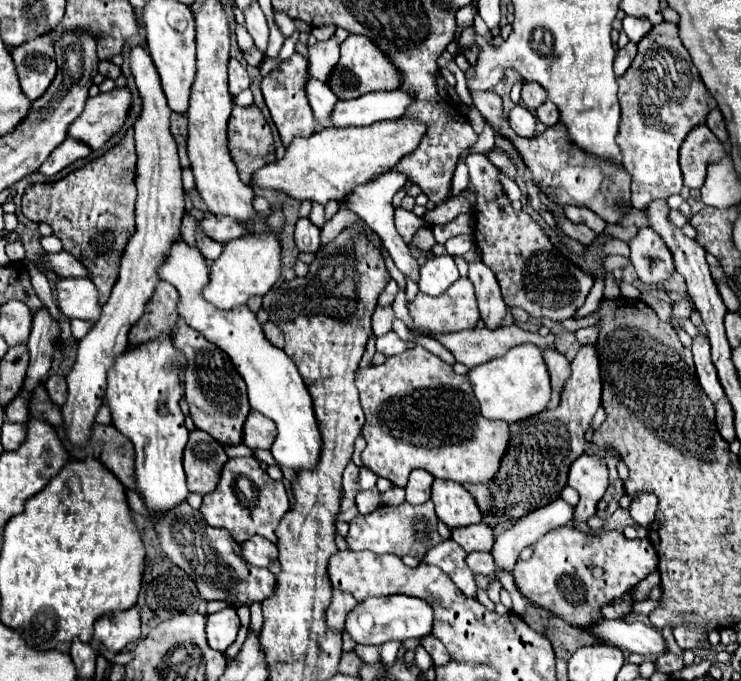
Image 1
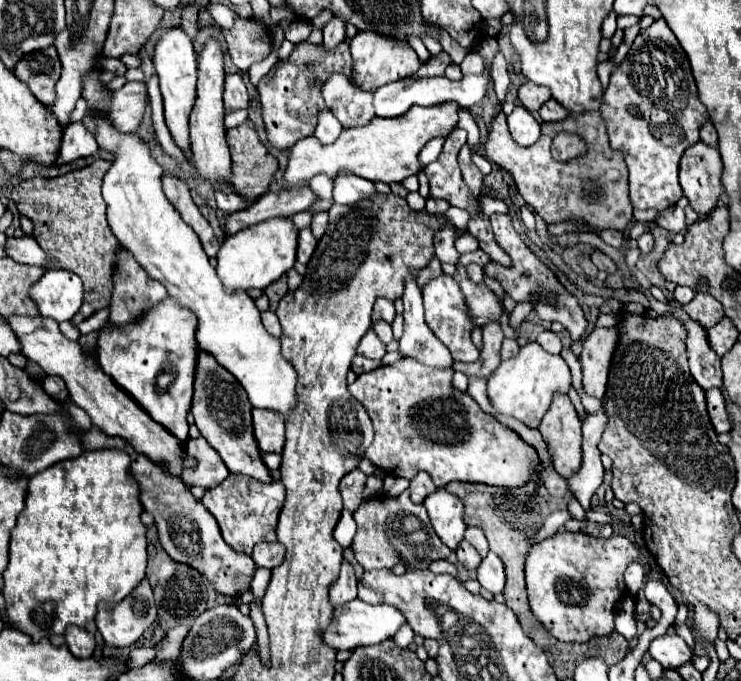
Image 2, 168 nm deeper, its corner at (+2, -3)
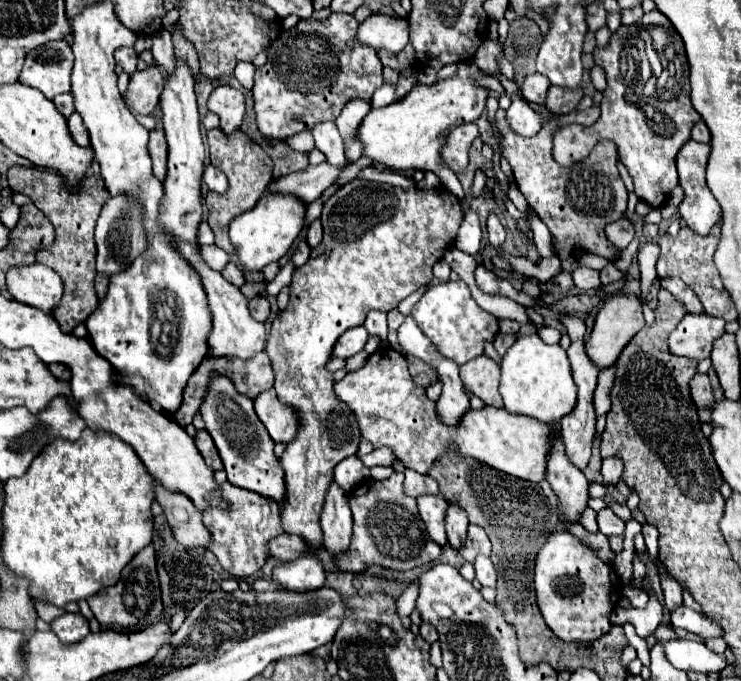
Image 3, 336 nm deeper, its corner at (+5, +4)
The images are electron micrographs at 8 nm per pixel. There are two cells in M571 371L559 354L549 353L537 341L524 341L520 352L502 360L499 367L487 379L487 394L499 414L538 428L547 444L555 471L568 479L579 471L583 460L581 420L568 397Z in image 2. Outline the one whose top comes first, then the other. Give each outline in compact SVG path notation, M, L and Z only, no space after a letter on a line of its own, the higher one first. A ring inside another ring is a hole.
M524 341L520 352L510 359L502 360L499 367L487 379L487 394L499 414L538 428L554 395L567 395L571 386L571 371L559 354L549 353L537 341Z
M554 395L538 431L547 444L555 471L568 479L583 460L581 420L568 395Z

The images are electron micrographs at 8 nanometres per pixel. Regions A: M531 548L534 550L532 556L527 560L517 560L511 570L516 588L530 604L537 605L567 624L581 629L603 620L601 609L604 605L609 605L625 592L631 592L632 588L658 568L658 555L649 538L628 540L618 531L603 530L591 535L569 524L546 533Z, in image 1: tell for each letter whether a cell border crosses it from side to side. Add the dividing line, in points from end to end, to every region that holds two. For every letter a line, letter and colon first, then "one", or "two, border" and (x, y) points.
A: one

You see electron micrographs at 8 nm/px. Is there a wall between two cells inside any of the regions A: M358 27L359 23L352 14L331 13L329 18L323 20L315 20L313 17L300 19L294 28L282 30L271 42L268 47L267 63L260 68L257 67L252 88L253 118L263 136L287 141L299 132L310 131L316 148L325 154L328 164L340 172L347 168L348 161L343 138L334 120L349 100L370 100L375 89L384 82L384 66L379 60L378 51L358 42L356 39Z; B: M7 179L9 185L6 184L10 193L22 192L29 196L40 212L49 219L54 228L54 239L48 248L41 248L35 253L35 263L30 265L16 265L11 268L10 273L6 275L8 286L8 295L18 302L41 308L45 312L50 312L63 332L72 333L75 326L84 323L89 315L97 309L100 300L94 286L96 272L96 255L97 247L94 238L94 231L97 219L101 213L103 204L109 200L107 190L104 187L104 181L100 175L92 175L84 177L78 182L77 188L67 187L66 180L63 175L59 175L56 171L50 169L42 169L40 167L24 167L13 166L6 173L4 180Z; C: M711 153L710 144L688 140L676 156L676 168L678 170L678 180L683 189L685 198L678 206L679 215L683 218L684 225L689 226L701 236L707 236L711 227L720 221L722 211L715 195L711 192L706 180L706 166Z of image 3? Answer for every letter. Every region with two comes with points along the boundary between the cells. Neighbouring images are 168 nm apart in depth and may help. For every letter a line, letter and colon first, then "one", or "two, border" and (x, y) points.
A: two, border (333, 121), (331, 119), (320, 120), (312, 126), (311, 130)
B: two, border (35, 261), (50, 267), (60, 277), (63, 284), (62, 298), (51, 312)
C: one

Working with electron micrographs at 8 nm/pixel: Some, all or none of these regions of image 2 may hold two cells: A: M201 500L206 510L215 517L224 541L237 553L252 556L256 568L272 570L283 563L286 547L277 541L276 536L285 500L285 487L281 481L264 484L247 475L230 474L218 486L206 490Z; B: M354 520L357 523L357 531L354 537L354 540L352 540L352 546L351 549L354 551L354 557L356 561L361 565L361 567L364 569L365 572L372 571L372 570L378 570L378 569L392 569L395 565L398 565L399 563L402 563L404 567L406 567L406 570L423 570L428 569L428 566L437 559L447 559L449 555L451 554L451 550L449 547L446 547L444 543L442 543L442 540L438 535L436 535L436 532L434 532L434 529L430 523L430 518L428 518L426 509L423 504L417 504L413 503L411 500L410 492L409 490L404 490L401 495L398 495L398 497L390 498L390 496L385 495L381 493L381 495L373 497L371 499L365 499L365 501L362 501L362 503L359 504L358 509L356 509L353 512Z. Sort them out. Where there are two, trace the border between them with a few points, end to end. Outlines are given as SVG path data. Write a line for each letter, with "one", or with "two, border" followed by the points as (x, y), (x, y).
A: two, border (276, 541), (259, 542), (252, 549), (252, 555)
B: one

